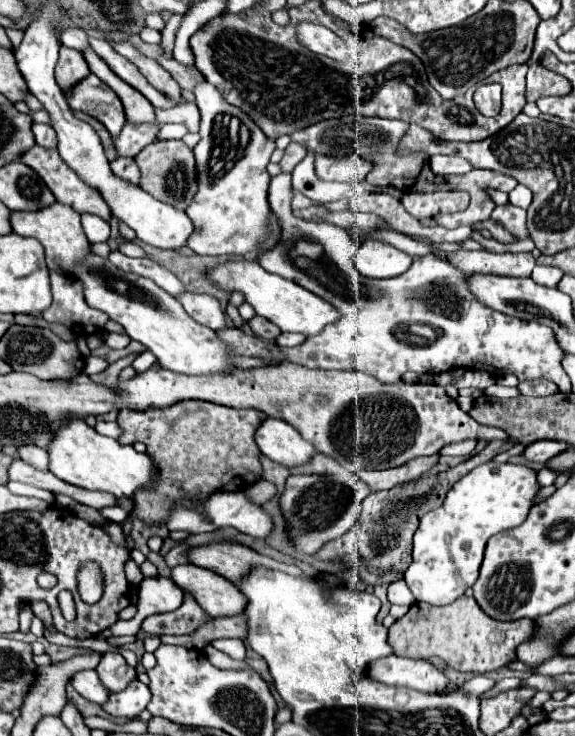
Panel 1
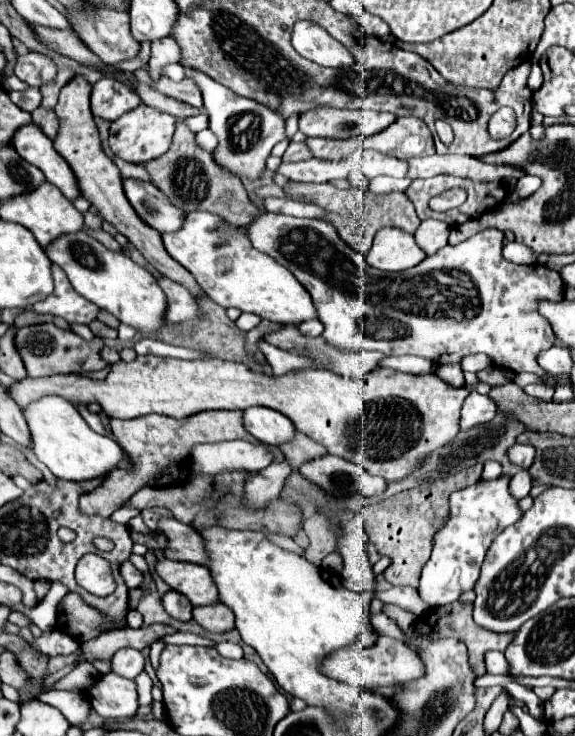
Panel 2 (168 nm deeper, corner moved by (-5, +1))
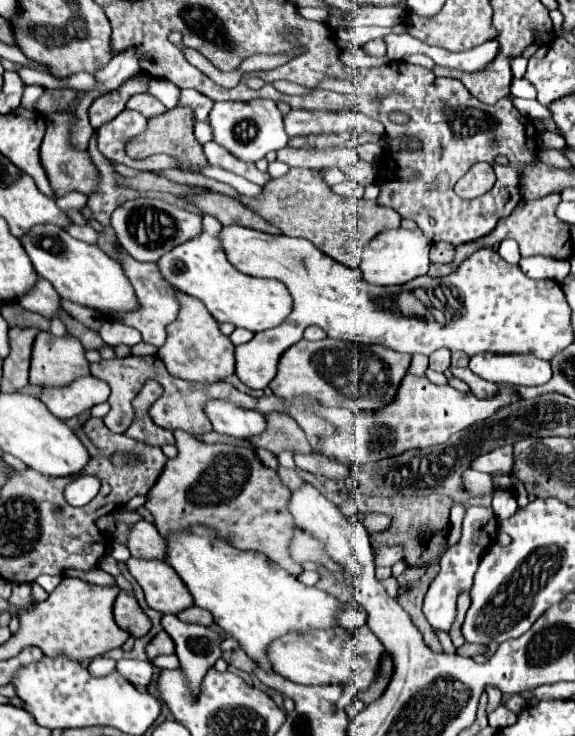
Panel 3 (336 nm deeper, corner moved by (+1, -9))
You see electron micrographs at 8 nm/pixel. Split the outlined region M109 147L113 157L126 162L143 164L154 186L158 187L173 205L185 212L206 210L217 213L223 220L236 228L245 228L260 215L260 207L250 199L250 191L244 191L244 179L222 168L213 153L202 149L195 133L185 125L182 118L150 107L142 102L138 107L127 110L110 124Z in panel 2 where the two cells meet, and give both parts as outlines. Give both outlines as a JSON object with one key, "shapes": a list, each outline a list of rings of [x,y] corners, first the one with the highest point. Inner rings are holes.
{"shapes":[[[[140,102],[138,107],[127,110],[127,113],[122,114],[110,124],[109,147],[113,157],[120,157],[133,164],[145,164],[157,159],[170,150],[175,122],[176,118],[173,115]]],[[[176,118],[175,131],[170,150],[157,159],[143,164],[154,186],[158,187],[173,205],[185,212],[206,210],[217,213],[223,220],[236,228],[245,228],[260,215],[260,207],[250,199],[250,191],[244,191],[244,179],[222,168],[213,153],[202,149],[195,139],[195,133],[185,125],[185,120]]]]}

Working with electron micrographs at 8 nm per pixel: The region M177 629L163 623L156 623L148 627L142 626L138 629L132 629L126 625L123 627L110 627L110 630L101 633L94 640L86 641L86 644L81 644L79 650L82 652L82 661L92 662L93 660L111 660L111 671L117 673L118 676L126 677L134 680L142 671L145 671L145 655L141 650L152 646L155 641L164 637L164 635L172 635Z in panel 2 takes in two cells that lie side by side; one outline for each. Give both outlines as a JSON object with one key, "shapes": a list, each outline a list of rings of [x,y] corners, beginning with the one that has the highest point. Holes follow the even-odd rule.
{"shapes":[[[[163,623],[142,626],[138,629],[132,629],[126,625],[110,627],[110,630],[101,633],[94,640],[81,644],[79,650],[82,652],[82,661],[112,660],[114,653],[122,648],[149,649],[155,641],[162,639],[164,635],[172,635],[176,631],[174,626]]],[[[122,648],[112,657],[111,671],[118,676],[134,680],[142,671],[145,671],[145,655],[141,650]]]]}

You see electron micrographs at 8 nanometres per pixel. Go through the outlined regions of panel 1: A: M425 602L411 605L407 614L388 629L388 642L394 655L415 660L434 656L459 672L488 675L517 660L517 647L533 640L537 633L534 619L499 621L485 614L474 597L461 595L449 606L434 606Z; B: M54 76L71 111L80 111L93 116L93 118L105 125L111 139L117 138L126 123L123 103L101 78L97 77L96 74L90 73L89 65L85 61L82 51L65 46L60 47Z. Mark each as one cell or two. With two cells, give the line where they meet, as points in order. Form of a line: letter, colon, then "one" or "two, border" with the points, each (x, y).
A: one
B: two, border (89, 72), (76, 82), (63, 91)

